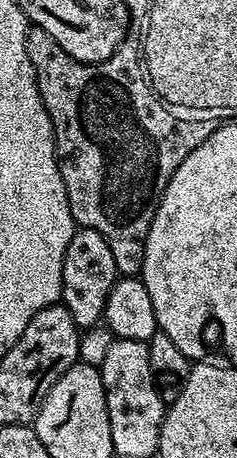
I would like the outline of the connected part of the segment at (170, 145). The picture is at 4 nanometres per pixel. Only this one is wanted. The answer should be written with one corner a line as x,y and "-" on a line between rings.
33,26
26,29
26,45
40,98
52,122
54,152
58,155
58,169
64,178
74,223
104,234
108,246
112,246
112,258
116,258
119,273
138,276
142,271
150,223
160,206
168,177
184,162
187,154
214,133
216,125
212,120
188,122
176,118
153,91
142,92
144,68
141,63
125,64
114,58
103,64
81,64
58,45
56,38

